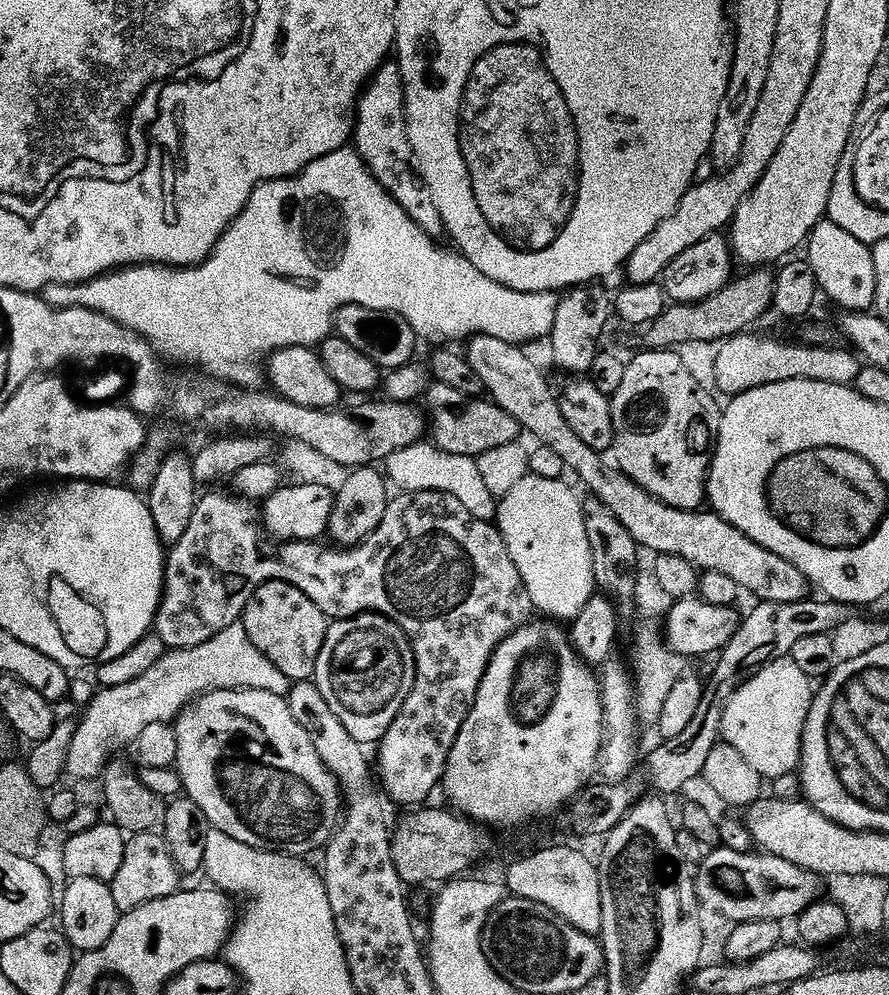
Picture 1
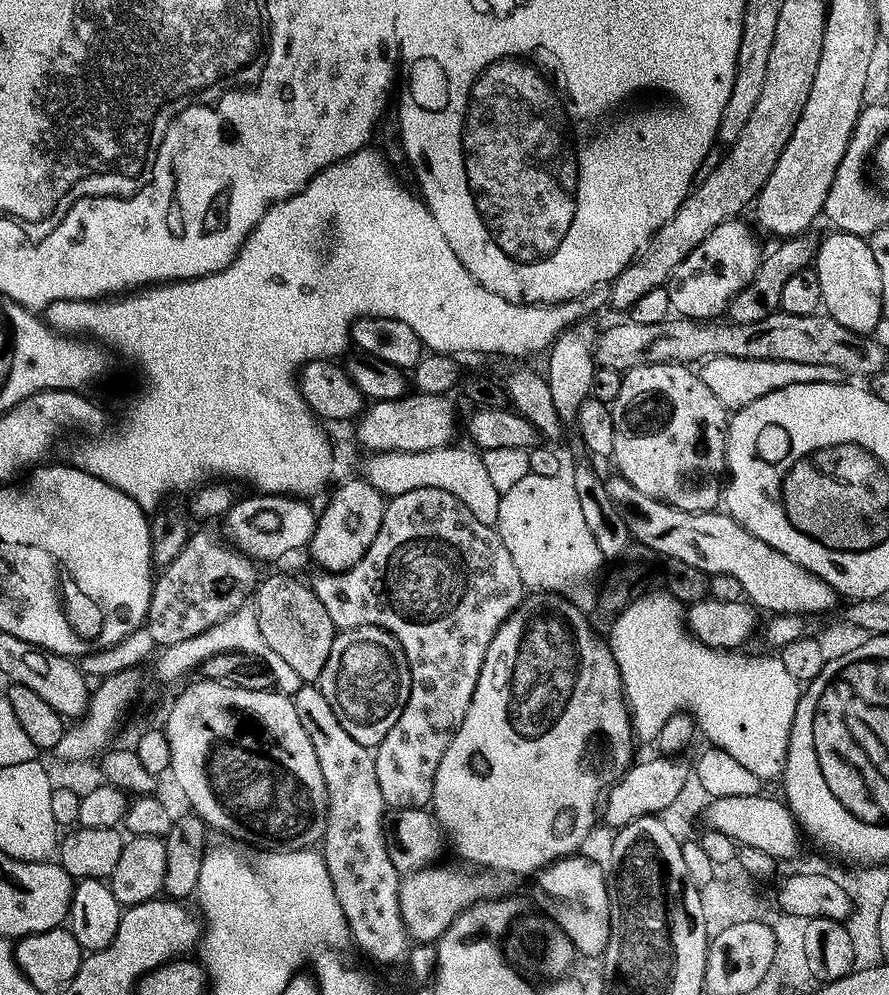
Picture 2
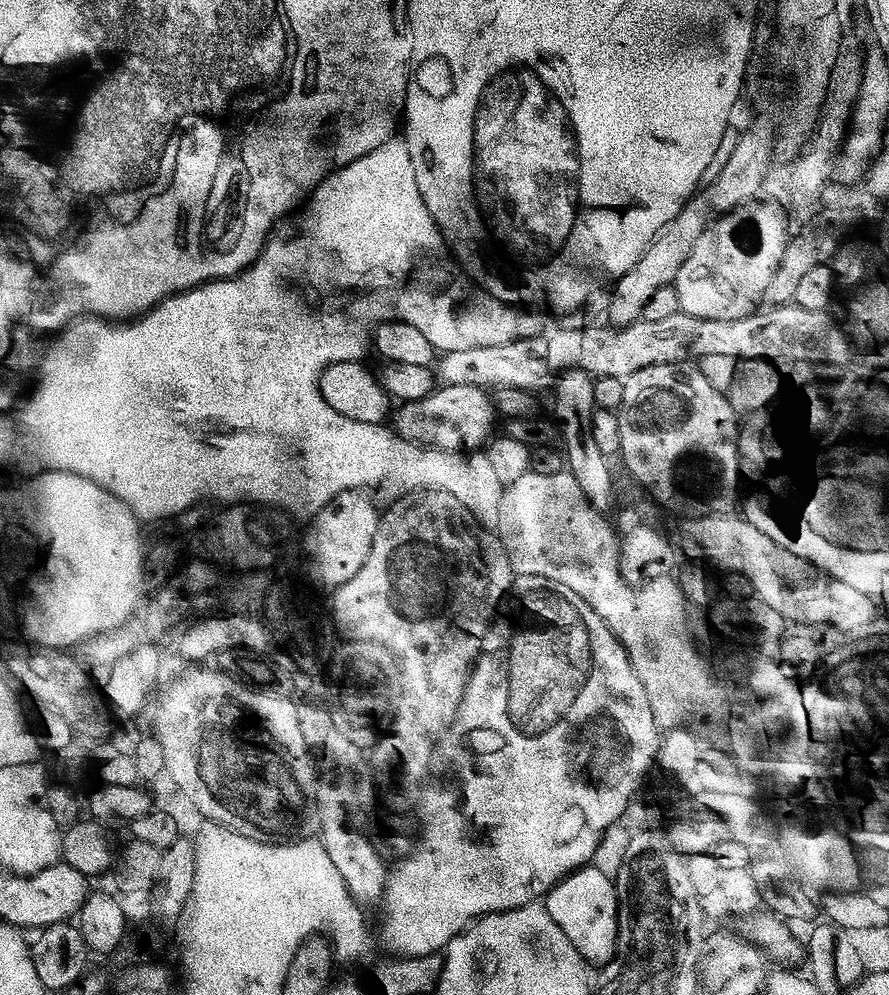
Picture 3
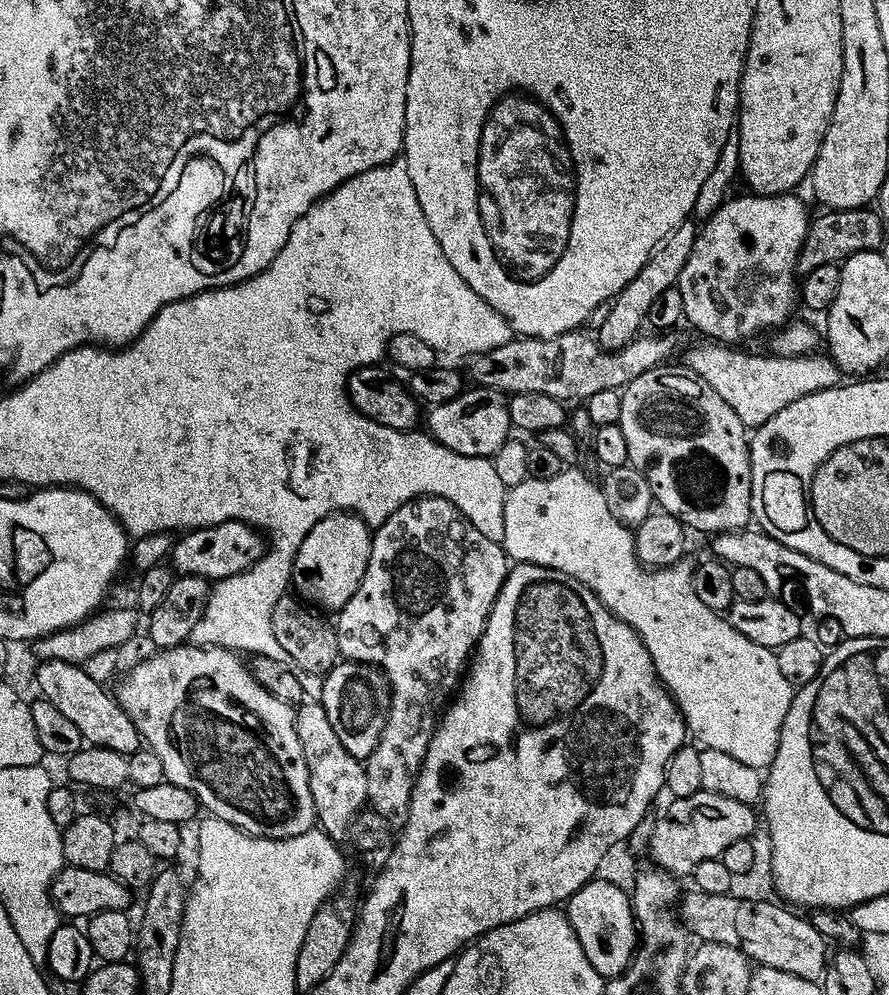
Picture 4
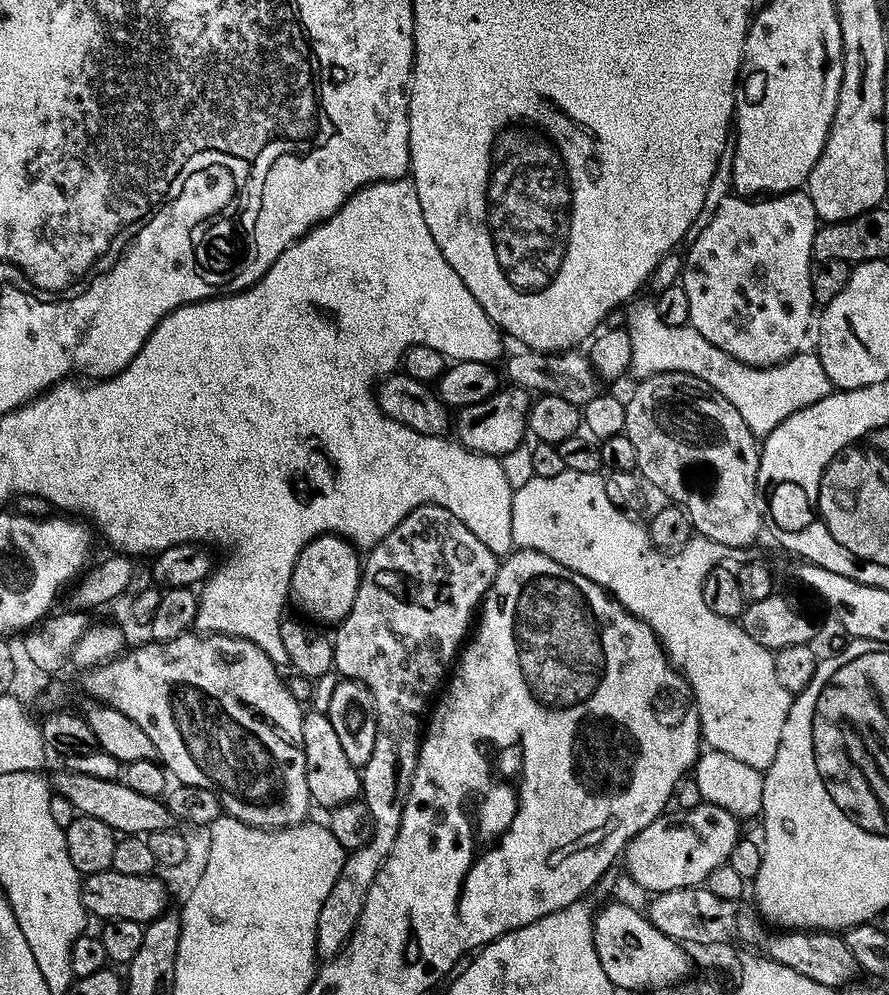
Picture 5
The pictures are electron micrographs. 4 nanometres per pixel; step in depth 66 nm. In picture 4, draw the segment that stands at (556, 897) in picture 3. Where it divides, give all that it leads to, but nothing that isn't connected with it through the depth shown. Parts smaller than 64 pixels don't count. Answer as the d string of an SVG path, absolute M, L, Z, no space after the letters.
M593 878L567 900L566 915L576 937L582 942L582 950L586 950L586 958L590 958L590 962L600 976L605 978L619 976L632 963L632 957L635 956L638 947L638 929L636 918L632 914L632 902L625 889L611 885L610 882L602 879Z

